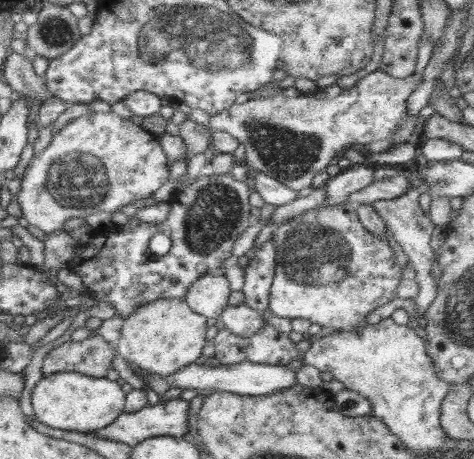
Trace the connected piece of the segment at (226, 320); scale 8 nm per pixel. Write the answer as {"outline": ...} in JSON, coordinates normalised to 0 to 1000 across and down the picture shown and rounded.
{"outline":[[[515,662],[481,664],[464,697],[470,702],[475,719],[500,725],[502,732],[534,732],[559,706],[544,678]]]}

